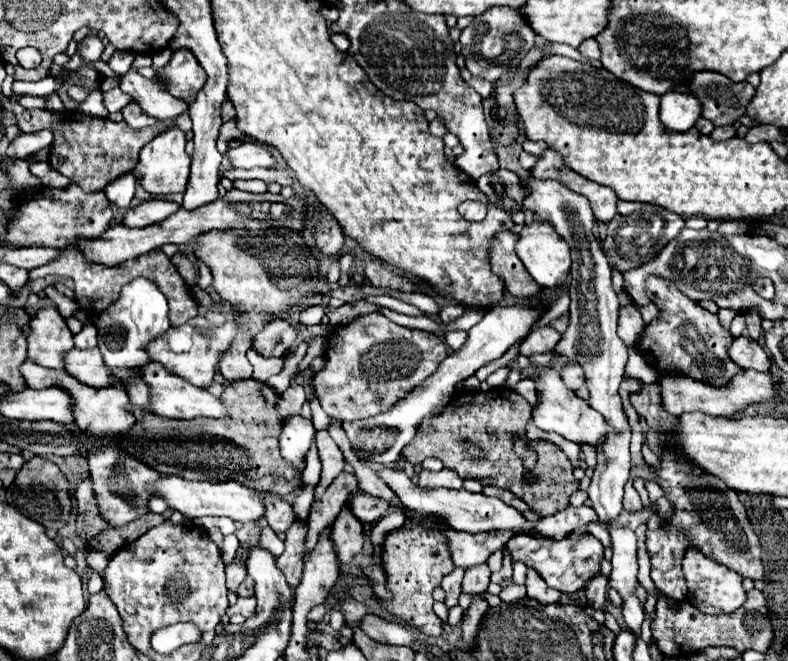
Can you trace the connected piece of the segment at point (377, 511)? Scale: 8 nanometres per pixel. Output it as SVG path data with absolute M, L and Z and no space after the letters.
M356 494L350 500L350 508L360 522L376 522L386 514L390 504L382 498L372 498L368 494Z

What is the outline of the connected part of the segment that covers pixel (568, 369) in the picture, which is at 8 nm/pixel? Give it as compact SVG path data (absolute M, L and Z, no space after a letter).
M568 364L568 366L564 366L564 368L560 370L560 376L562 376L564 384L566 384L572 392L576 392L576 390L584 384L584 370L580 368L580 364Z

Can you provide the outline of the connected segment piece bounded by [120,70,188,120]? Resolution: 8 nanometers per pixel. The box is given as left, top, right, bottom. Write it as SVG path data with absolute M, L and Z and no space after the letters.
M130 70L128 74L124 74L120 80L120 88L130 94L148 116L158 120L172 120L188 108L184 100L170 96L158 84L158 80L148 80L138 74L138 70Z

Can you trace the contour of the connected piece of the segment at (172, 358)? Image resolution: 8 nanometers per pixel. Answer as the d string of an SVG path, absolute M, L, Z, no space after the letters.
M196 316L188 324L182 324L182 326L170 326L168 332L164 332L164 336L160 336L160 338L152 340L152 344L148 344L150 360L164 364L164 368L168 368L168 372L176 372L176 376L180 376L182 380L188 380L194 386L206 388L212 384L216 364L220 362L222 354L232 344L232 328L236 328L234 322L226 322L224 326L214 328L202 316Z

